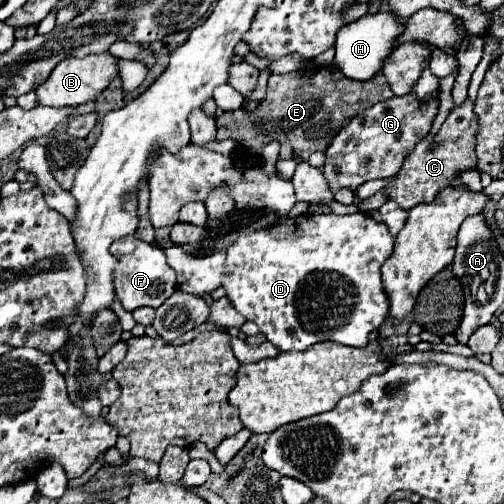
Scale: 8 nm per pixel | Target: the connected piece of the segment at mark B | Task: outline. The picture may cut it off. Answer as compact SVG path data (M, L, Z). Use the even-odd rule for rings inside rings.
M109 53L87 55L83 59L69 57L61 61L51 71L51 75L35 89L37 103L49 105L49 107L65 107L65 105L81 105L81 103L93 101L115 75L117 75L117 57L111 57Z

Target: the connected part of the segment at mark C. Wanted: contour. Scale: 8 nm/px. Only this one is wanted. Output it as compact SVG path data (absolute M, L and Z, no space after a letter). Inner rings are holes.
M465 99L463 105L453 105L441 129L435 135L427 133L417 143L417 147L403 161L401 171L395 175L391 183L387 183L381 189L381 193L385 193L387 199L393 199L405 211L409 211L419 203L431 203L443 189L451 187L457 173L467 169L477 169L477 161L479 161L475 155L477 131L479 131L479 119L473 111L471 99Z

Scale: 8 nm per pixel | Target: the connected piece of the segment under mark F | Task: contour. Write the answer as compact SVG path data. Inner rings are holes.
M137 241L131 253L119 255L119 265L115 267L115 293L127 311L133 311L135 307L143 305L159 307L167 297L173 295L175 289L177 289L175 271L167 265L165 251L161 247Z

